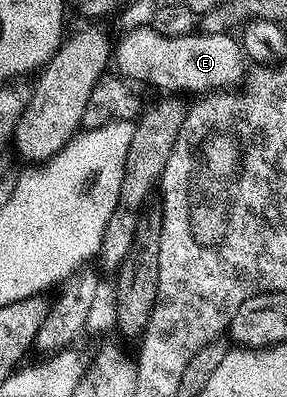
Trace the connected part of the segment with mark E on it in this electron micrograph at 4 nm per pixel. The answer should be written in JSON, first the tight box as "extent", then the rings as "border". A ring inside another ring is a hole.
{"extent":[113,24,245,96],"border":[[[149,24],[136,26],[128,29],[128,31],[128,34],[120,42],[117,42],[114,47],[113,62],[114,65],[119,65],[117,67],[118,73],[132,83],[148,82],[149,85],[163,90],[159,92],[178,92],[183,96],[188,96],[187,94],[206,96],[212,92],[223,92],[228,88],[238,87],[235,85],[238,82],[240,85],[244,81],[245,69],[243,70],[243,62],[245,63],[245,55],[243,47],[236,39],[235,42],[231,39],[232,35],[230,33],[204,34],[196,32],[185,36],[165,36],[161,32],[154,30]]]}

